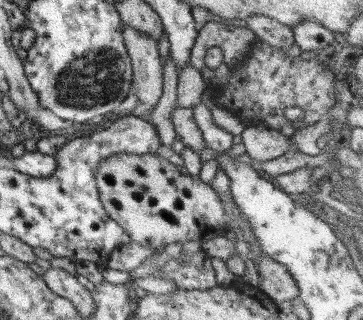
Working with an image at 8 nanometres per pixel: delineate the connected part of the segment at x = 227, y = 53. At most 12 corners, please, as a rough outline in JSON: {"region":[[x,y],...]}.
{"region":[[210,16],[197,32],[189,65],[200,71],[206,50],[219,47],[235,67],[255,38],[247,26]]}

